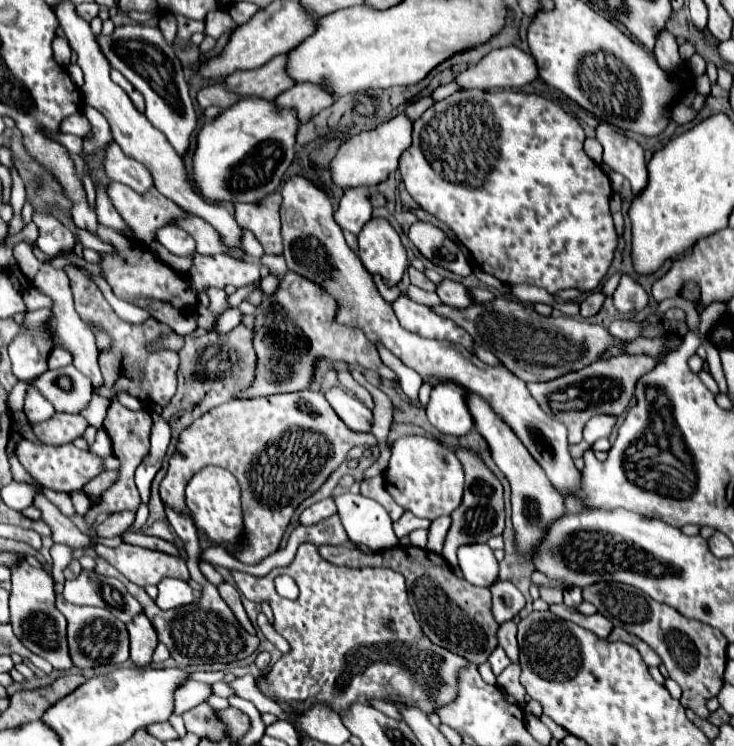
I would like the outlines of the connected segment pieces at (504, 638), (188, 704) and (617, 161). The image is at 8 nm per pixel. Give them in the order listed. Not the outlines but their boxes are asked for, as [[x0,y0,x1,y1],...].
[[498,621,518,661],[174,681,212,715],[596,123,648,195]]

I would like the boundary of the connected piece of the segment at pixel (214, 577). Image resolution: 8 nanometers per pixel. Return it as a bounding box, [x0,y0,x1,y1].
[200,561,224,587]

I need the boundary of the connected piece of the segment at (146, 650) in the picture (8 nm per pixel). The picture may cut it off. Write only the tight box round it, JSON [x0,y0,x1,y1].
[126,615,158,667]

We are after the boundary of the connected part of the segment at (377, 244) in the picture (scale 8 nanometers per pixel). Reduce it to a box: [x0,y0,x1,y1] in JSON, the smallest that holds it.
[358,217,408,285]

